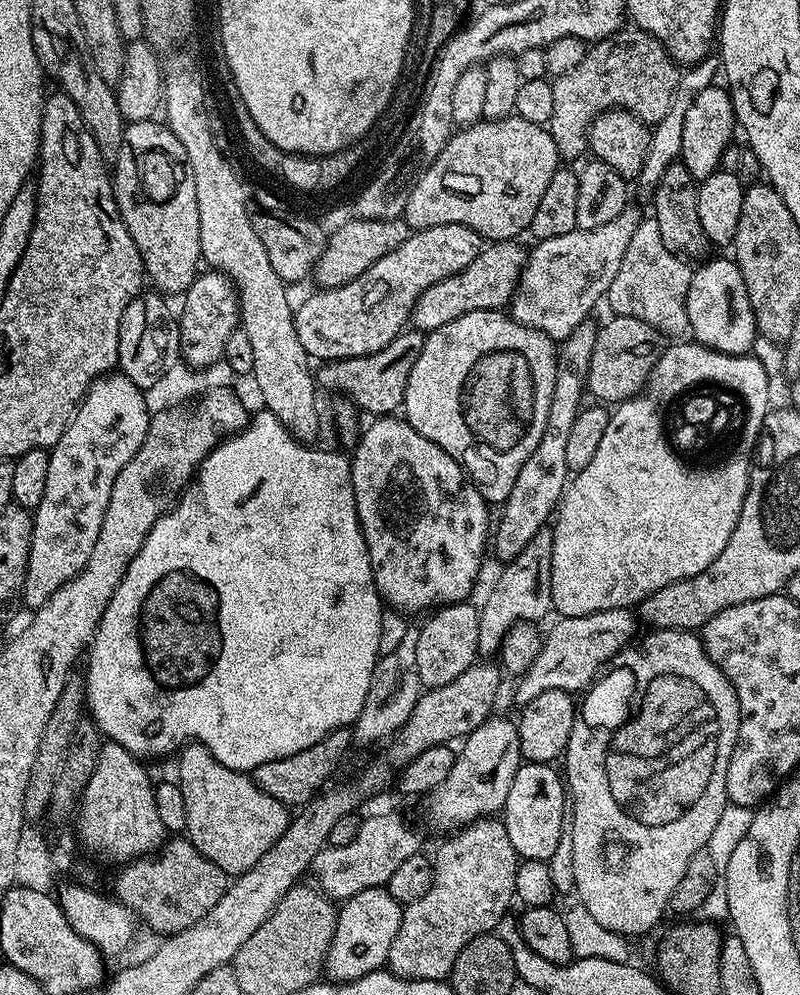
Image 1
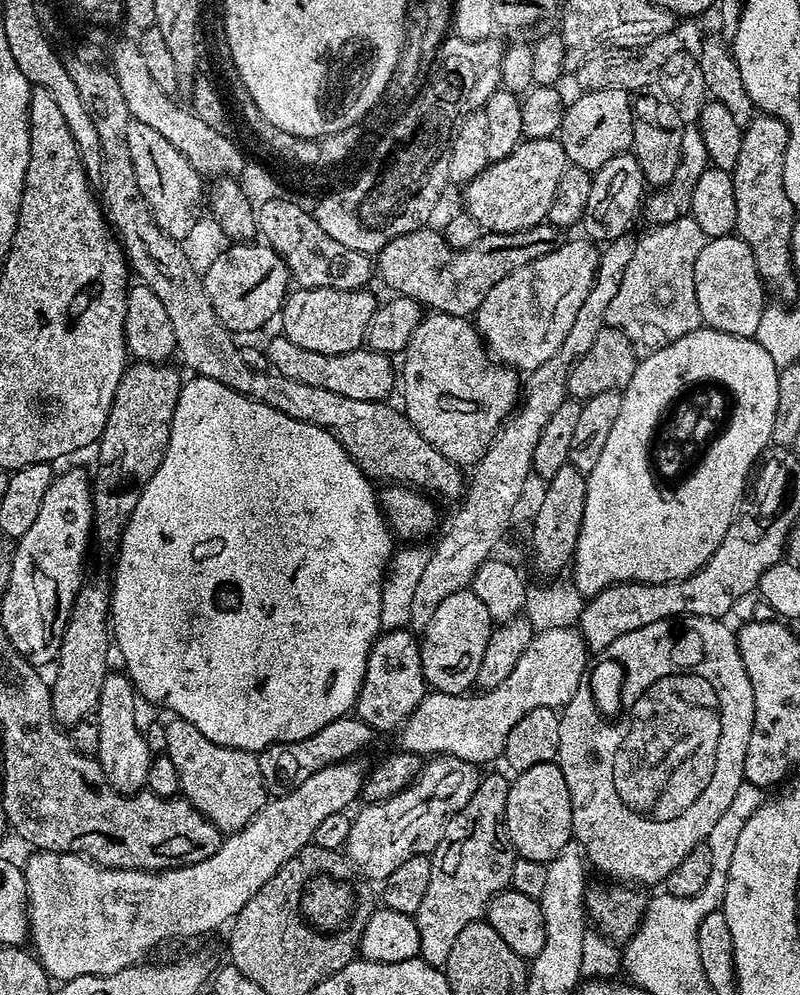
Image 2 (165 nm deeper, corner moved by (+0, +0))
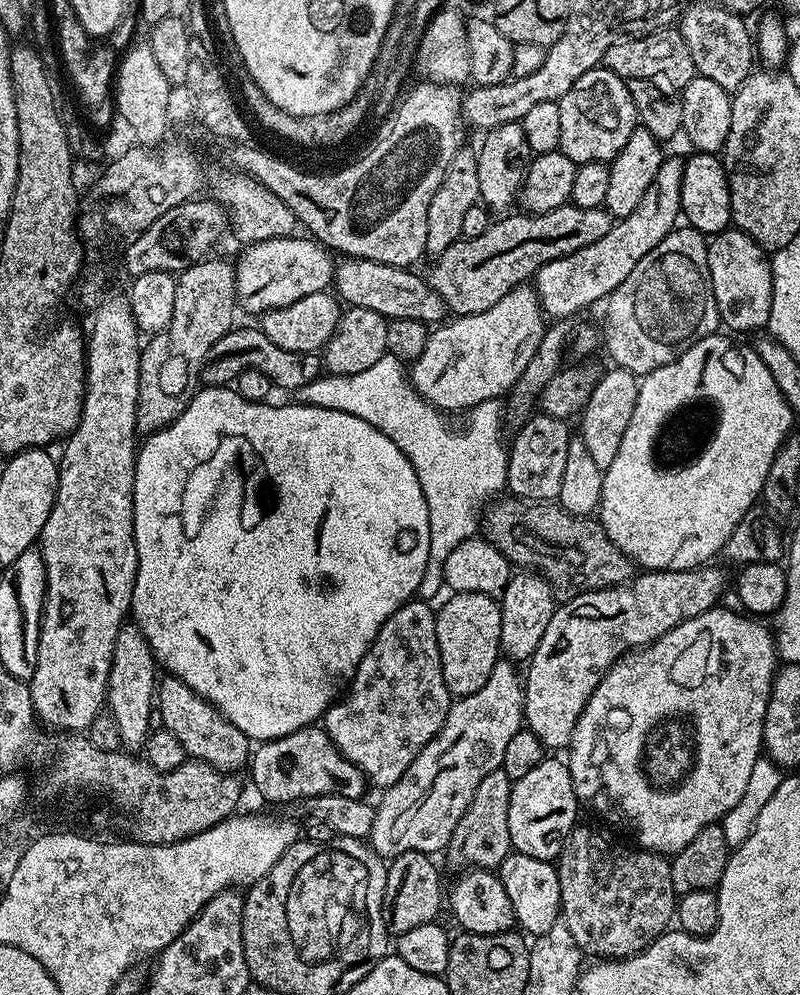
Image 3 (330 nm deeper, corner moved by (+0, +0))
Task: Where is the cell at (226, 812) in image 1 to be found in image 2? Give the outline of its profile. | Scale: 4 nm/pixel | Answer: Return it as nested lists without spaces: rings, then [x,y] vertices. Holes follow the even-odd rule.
[[[172,718],[165,726],[164,740],[165,753],[178,769],[181,795],[221,834],[242,830],[268,803],[270,793],[262,782],[262,766],[257,753],[218,746],[218,742],[210,742],[198,726],[179,718]]]

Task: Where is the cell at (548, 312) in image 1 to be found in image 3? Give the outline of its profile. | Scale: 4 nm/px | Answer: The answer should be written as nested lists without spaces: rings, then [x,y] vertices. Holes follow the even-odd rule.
[[[532,286],[510,290],[490,310],[450,320],[429,331],[422,354],[410,364],[416,393],[437,410],[477,408],[487,400],[500,400],[503,392],[511,393],[530,366],[546,327],[544,310]]]

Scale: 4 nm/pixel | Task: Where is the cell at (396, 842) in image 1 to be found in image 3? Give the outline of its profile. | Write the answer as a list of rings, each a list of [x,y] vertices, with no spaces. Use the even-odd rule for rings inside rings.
[[[507,658],[496,661],[494,670],[482,686],[469,696],[453,699],[448,707],[446,722],[433,740],[410,762],[406,774],[398,778],[388,788],[383,789],[380,804],[375,805],[376,813],[372,823],[370,846],[379,856],[391,858],[404,852],[426,852],[436,854],[436,851],[447,849],[450,838],[470,802],[474,798],[474,790],[478,790],[478,782],[486,778],[495,768],[501,767],[503,754],[510,738],[522,731],[524,718],[524,686],[521,673],[516,673],[517,665]]]

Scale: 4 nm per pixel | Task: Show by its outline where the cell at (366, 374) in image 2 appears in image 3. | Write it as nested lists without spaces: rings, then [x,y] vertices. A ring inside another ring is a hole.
[[[233,327],[204,355],[204,361],[200,367],[200,378],[208,386],[228,386],[235,381],[242,370],[262,370],[272,379],[277,389],[289,388],[295,390],[301,388],[311,380],[317,380],[322,374],[322,360],[317,353],[299,352],[298,350],[282,350],[282,346],[274,346],[270,338],[261,332],[259,327],[240,328]]]

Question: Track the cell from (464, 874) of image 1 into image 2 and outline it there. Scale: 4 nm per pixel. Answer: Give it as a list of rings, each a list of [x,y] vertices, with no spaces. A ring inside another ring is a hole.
[[[496,772],[481,775],[478,790],[470,794],[470,802],[462,810],[448,819],[438,846],[430,853],[430,886],[426,886],[426,898],[422,898],[422,906],[414,914],[420,938],[419,959],[427,964],[444,965],[450,958],[454,938],[470,922],[481,919],[489,902],[511,885],[518,853],[504,824],[509,783],[509,777]]]

